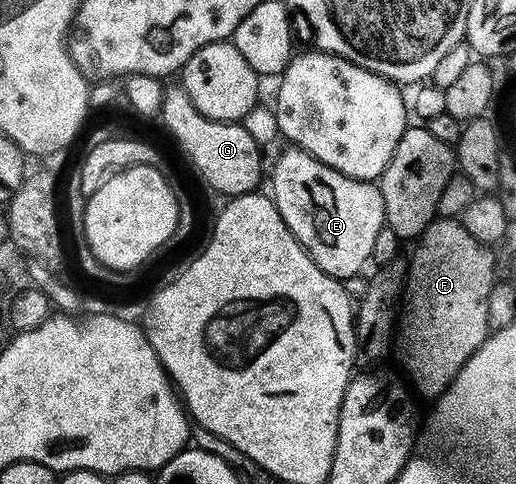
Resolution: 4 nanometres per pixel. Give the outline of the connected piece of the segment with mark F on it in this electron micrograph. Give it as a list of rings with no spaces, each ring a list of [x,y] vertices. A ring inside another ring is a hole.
[[[434,219],[416,245],[413,262],[410,260],[407,265],[403,316],[399,321],[401,361],[414,387],[423,396],[436,399],[491,332],[489,300],[495,284],[493,257],[457,219]]]

